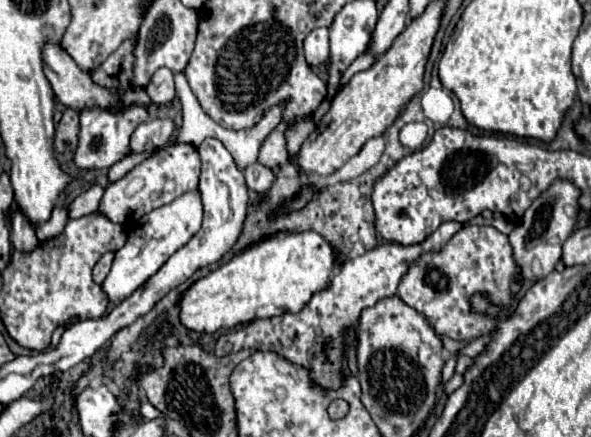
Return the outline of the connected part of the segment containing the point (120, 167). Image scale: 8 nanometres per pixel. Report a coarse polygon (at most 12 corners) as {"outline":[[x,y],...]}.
{"outline":[[141,152],[125,156],[121,162],[109,168],[109,180],[119,180],[131,168],[141,164],[145,158],[157,154]]}

